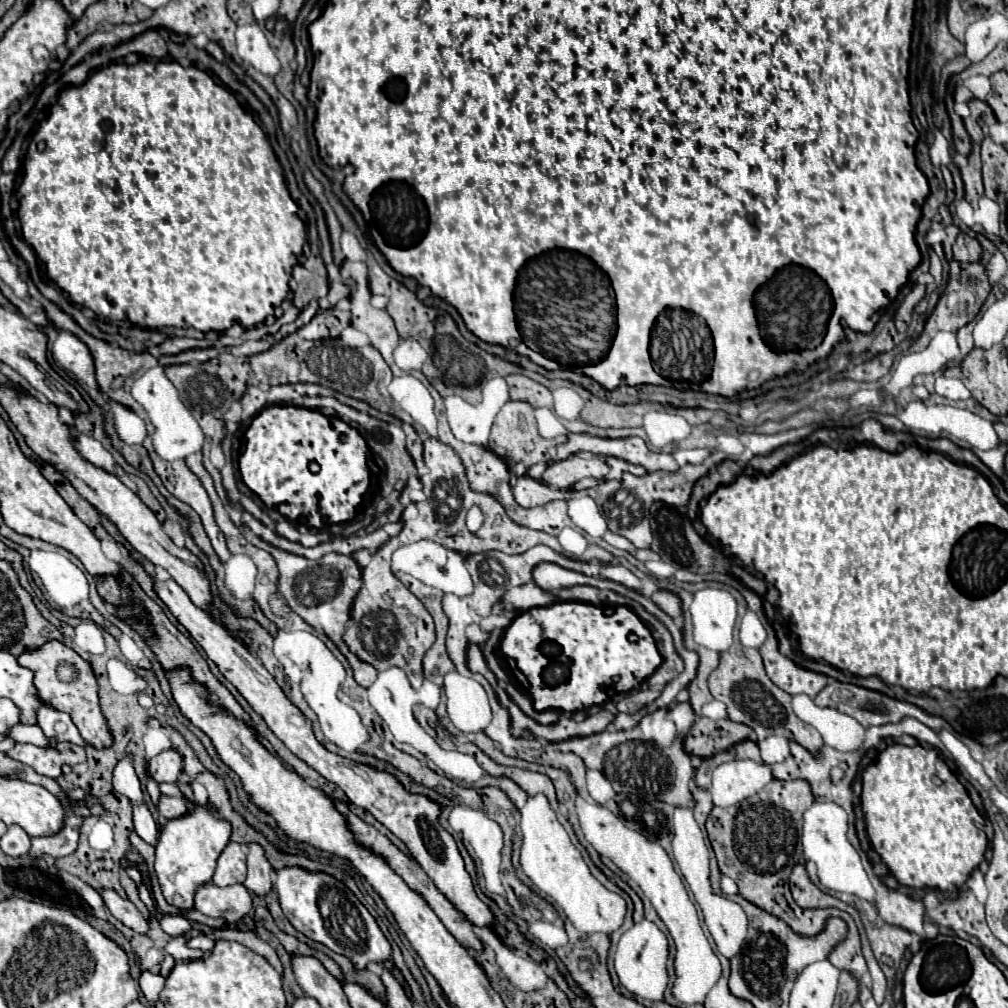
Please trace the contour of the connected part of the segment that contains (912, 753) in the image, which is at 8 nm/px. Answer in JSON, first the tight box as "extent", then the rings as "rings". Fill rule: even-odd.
{"extent":[862,744,988,892],"rings":[[[894,744],[882,750],[862,774],[862,814],[872,848],[902,886],[950,892],[960,888],[968,880],[970,872],[984,860],[988,842],[984,818],[970,802],[964,786],[938,758],[934,748],[924,748],[920,744],[912,748]]]}

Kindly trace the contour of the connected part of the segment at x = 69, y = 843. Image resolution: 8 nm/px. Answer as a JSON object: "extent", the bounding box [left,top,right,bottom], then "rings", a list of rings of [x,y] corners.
{"extent":[30,816,82,860],"rings":[[[66,816],[64,828],[56,836],[46,836],[46,838],[32,838],[30,844],[30,858],[40,860],[44,856],[52,858],[64,858],[72,854],[78,846],[78,828],[82,826],[82,818],[78,816]]]}

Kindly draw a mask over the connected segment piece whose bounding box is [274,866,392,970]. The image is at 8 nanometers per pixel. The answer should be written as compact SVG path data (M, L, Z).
M292 866L278 870L274 888L278 892L282 912L290 924L306 938L350 958L354 970L362 970L370 962L382 964L392 958L392 948L380 932L376 920L340 880L324 872L306 872L304 868Z

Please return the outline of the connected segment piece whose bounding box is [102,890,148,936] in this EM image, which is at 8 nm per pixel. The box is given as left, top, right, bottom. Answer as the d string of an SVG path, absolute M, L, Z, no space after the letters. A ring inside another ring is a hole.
M102 890L102 898L116 920L120 920L136 934L144 934L144 936L148 934L148 922L140 916L136 906L128 898L120 898L114 890Z

